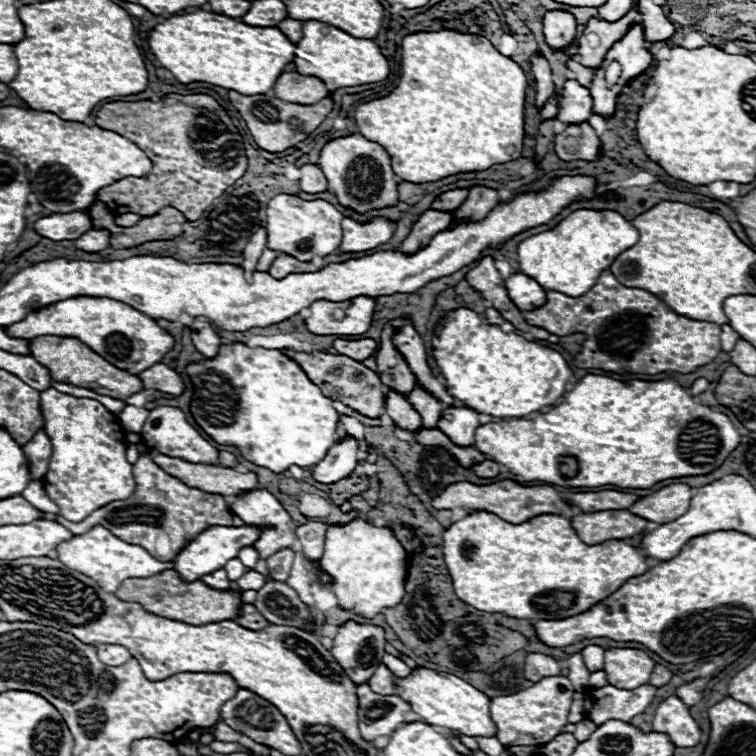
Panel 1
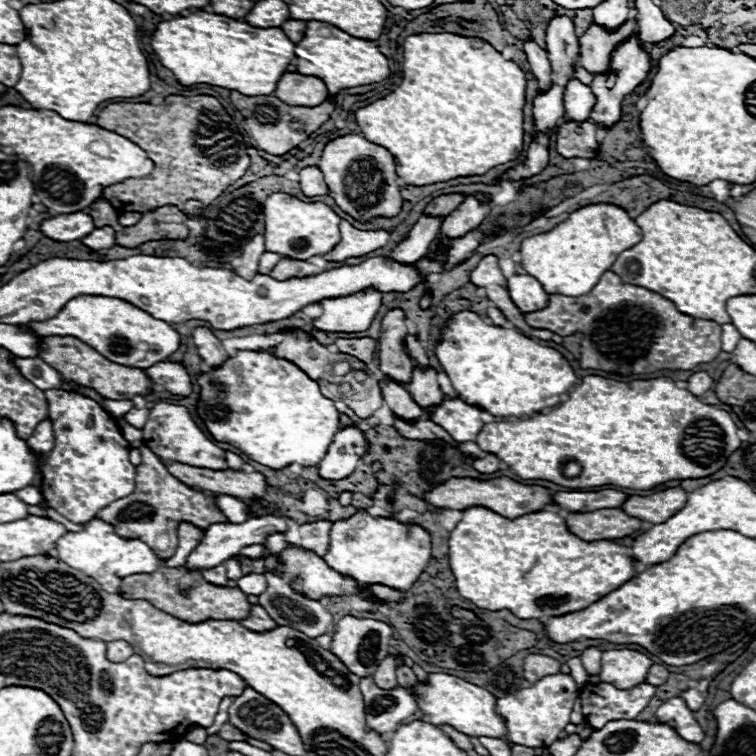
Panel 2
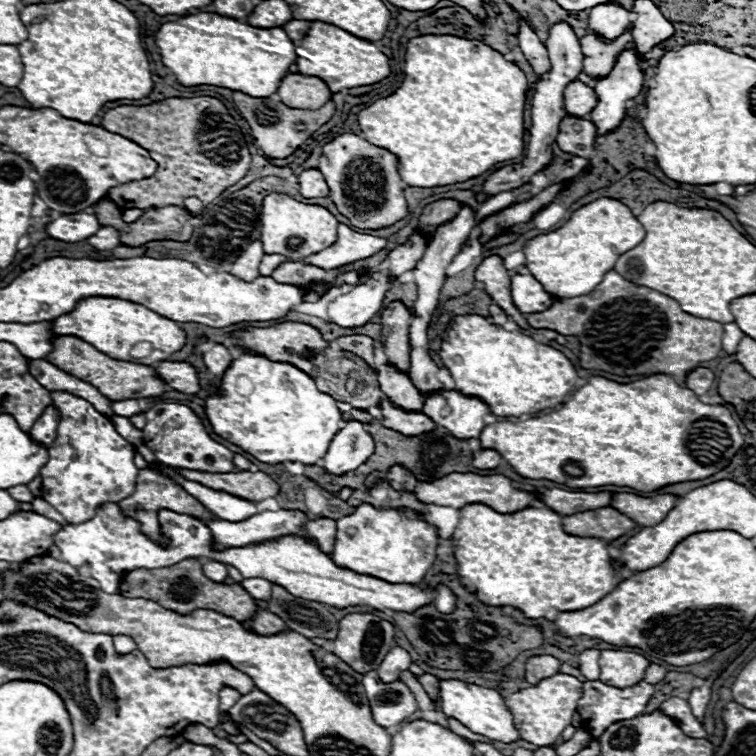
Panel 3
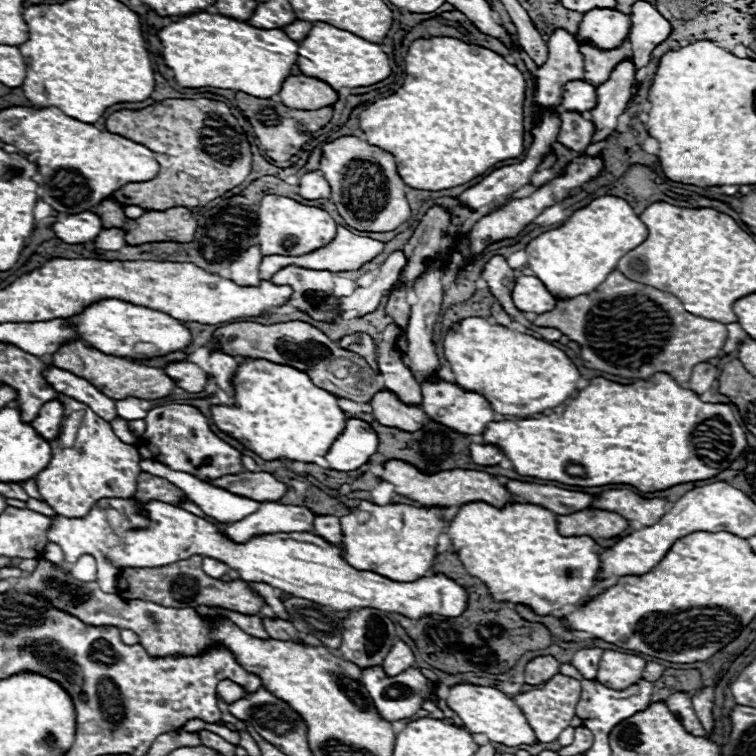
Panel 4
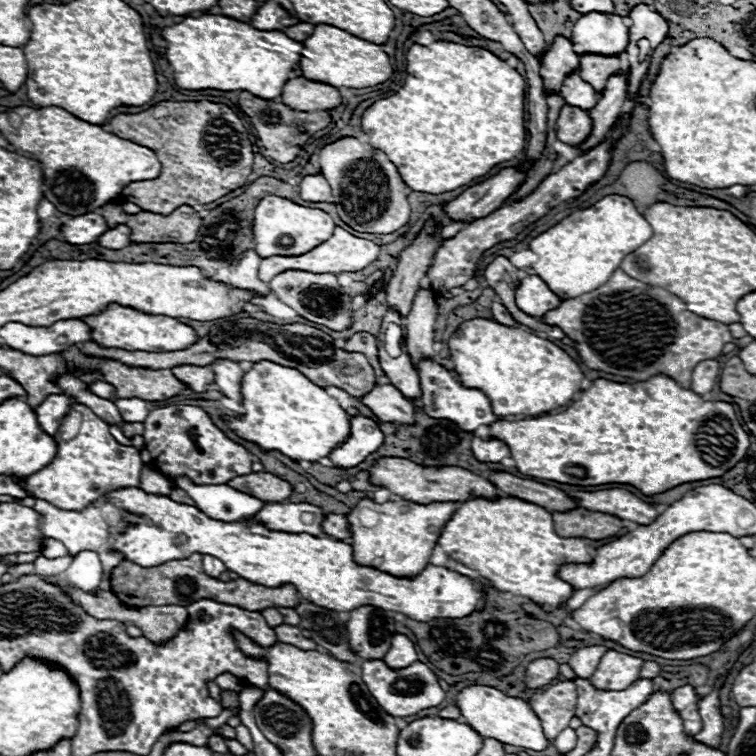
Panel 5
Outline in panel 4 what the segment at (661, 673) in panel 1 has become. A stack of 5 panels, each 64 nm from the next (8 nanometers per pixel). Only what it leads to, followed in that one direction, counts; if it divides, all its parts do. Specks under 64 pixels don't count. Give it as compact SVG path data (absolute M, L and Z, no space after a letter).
M648 662L646 668L644 668L644 672L642 672L642 678L648 680L648 682L656 682L662 674L664 674L664 666L660 666L656 662Z

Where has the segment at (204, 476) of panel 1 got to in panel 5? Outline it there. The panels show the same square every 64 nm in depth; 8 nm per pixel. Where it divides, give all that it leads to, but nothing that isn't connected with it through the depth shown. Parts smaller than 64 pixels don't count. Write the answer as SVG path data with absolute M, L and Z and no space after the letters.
M252 472L246 476L236 476L226 484L262 502L284 502L292 494L292 486L270 472Z

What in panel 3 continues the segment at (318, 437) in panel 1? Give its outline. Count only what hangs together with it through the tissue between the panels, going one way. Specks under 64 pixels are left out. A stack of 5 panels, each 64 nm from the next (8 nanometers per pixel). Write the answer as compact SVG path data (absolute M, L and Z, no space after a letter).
M244 352L228 366L214 392L208 394L204 412L214 434L272 466L280 462L316 464L344 424L336 400L320 392L306 372L252 352Z

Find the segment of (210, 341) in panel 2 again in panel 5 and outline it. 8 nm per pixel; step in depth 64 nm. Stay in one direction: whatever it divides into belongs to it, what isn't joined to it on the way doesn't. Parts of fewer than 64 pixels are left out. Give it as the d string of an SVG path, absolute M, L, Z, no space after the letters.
M214 360L210 364L210 368L214 370L214 382L218 384L220 392L236 402L240 402L240 380L242 380L242 368L238 362L232 362L232 360Z

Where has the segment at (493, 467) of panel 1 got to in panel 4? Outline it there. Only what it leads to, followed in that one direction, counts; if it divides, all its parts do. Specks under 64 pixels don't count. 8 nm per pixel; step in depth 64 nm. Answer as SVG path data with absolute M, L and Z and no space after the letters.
M470 444L470 456L472 456L474 464L478 464L478 466L496 466L504 458L504 452L496 446Z

